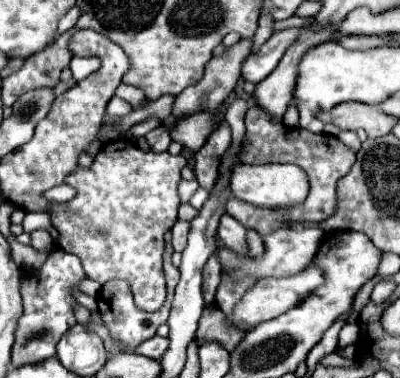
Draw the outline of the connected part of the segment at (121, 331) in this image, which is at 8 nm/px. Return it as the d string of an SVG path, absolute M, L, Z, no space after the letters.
M167 244L165 246L165 254L163 254L163 262L165 262L165 274L167 274L167 300L165 304L155 310L155 312L145 312L145 310L139 310L133 302L133 294L131 294L131 288L127 286L127 282L123 280L111 280L107 282L101 292L99 292L99 318L105 322L105 326L109 328L111 332L111 338L121 342L123 350L133 350L137 344L141 344L143 340L155 336L155 330L167 322L169 318L169 310L171 310L171 300L173 300L173 292L175 292L175 286L179 282L179 270L175 270L175 266L171 264L171 254L173 254L173 248Z

